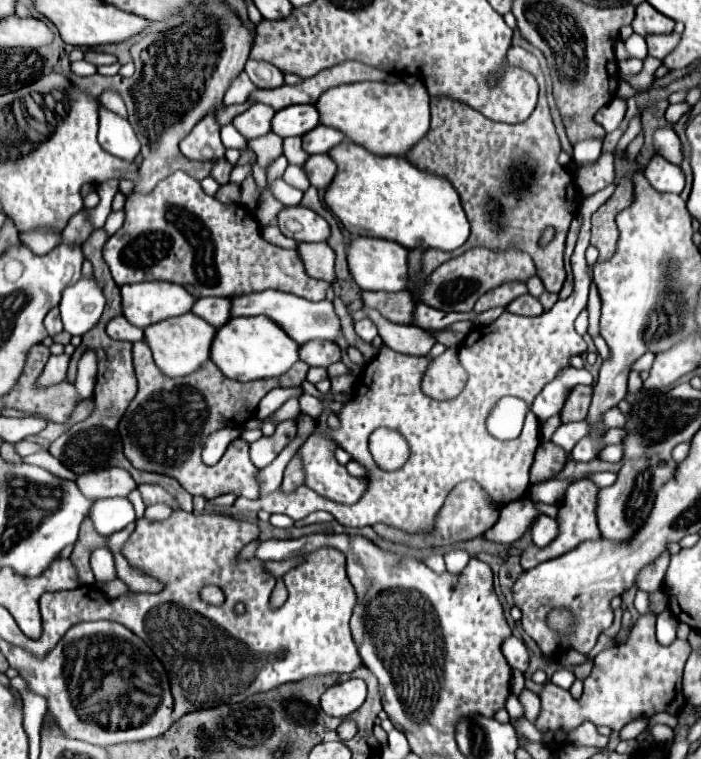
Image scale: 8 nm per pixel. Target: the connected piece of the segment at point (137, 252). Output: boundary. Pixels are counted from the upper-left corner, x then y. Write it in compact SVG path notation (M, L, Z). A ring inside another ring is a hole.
M175 171L151 193L133 191L125 203L125 223L123 227L109 237L105 243L105 263L111 269L111 275L117 285L139 283L149 279L163 279L169 283L183 285L193 297L235 297L241 293L277 289L287 291L309 301L323 301L329 285L325 281L311 281L305 273L303 263L297 251L281 249L267 243L259 233L259 223L251 219L251 213L235 203L223 205L217 199L209 197L197 179L189 177L185 171Z

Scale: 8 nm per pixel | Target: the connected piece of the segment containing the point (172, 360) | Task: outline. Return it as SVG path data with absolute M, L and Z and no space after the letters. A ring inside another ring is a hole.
M185 313L169 321L155 323L153 327L145 327L143 331L145 343L151 347L157 367L169 377L183 377L197 371L201 363L209 359L211 341L215 337L215 327L209 325L205 319L199 319L195 313Z

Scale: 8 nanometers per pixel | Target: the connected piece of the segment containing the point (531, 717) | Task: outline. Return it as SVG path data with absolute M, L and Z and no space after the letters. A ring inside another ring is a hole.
M523 689L523 693L519 695L519 701L523 703L525 707L525 717L531 722L534 722L541 711L541 702L537 694L529 691L529 689Z

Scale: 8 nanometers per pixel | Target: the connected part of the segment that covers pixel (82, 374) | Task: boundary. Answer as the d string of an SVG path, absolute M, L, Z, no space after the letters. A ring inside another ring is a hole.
M91 350L86 351L79 360L77 378L74 384L74 387L81 401L92 397L96 384L96 375L96 354Z

